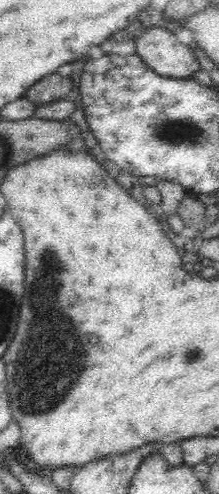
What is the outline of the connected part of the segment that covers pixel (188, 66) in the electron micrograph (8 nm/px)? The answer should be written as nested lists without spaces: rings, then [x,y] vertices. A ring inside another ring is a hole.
[[[147,27],[133,42],[135,53],[158,76],[190,79],[200,70],[199,62],[193,55],[193,45],[181,43],[165,27]]]

